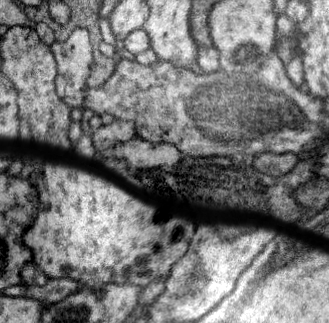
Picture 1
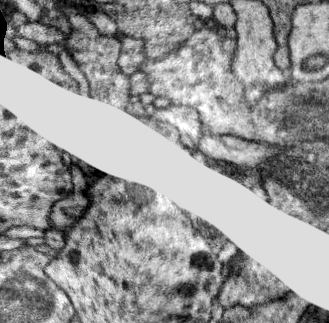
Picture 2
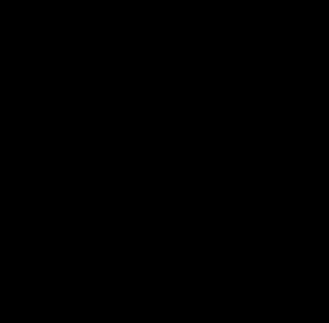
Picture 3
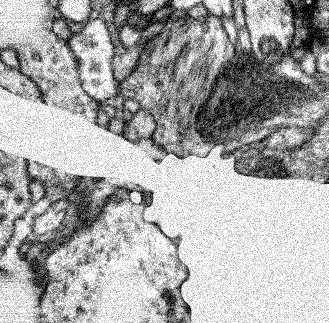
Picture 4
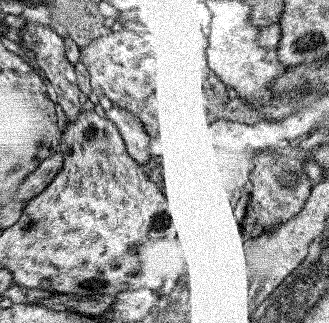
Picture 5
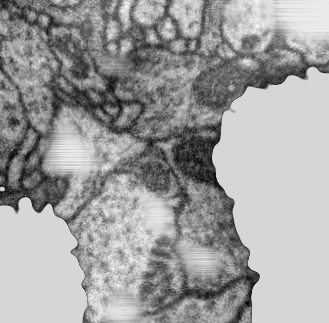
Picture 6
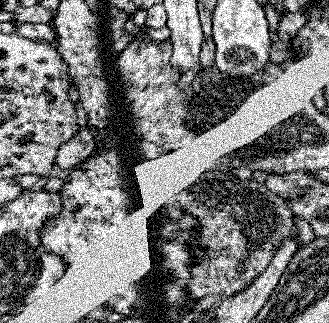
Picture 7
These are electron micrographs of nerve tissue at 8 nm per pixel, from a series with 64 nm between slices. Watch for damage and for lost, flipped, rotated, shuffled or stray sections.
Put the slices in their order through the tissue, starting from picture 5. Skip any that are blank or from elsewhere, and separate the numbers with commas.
5, 2, 7, 1, 4, 6

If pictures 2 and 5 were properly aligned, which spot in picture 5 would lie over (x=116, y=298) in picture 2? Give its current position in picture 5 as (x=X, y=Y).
(x=75, y=246)

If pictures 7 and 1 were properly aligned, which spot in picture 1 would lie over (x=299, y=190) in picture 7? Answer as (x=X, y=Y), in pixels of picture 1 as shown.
(x=293, y=172)

